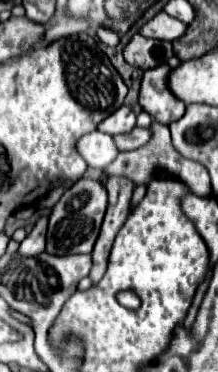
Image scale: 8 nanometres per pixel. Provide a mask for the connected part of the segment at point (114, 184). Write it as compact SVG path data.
M108 176L106 190L108 190L108 210L106 210L106 216L104 216L104 222L102 222L100 236L98 236L98 240L94 244L94 250L92 250L94 266L90 270L90 278L94 282L98 282L106 272L108 254L110 254L114 236L120 230L120 226L124 224L124 220L128 218L128 212L130 212L134 184L126 176Z

